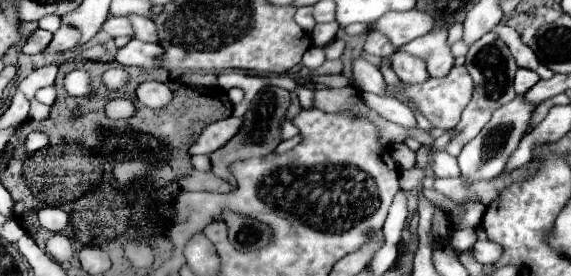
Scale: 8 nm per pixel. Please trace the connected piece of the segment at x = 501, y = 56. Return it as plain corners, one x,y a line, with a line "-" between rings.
486,33
482,39
478,39
474,45
470,45
470,51
466,55
466,67
474,79
474,97
472,101
468,103
468,107
464,109
462,113
462,119
460,123
454,127
454,135
450,139
450,143
446,145
446,151
454,157
460,155
462,147
474,139
478,135
478,131
490,121
492,113
506,105
510,99
516,97
516,91
514,91
514,73
518,69
510,49
494,35
494,33

